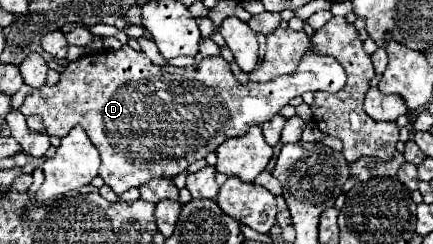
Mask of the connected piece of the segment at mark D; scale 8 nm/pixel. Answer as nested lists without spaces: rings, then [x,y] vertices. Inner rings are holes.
[[[123,46],[115,52],[93,52],[79,58],[77,62],[69,62],[67,68],[59,74],[59,82],[55,86],[33,90],[31,94],[27,94],[19,110],[25,116],[41,116],[49,136],[63,138],[73,126],[79,124],[101,154],[99,176],[105,180],[107,186],[111,186],[115,194],[121,194],[129,188],[139,188],[151,178],[175,178],[177,174],[185,172],[191,162],[205,158],[209,152],[215,152],[217,146],[223,144],[227,138],[243,136],[249,126],[271,120],[295,96],[317,90],[335,94],[341,90],[343,84],[343,66],[335,58],[319,56],[315,52],[305,52],[293,74],[277,76],[269,82],[239,84],[233,78],[229,64],[221,56],[203,58],[189,68],[159,68],[151,64],[151,60],[143,52],[137,52],[131,46]]]

